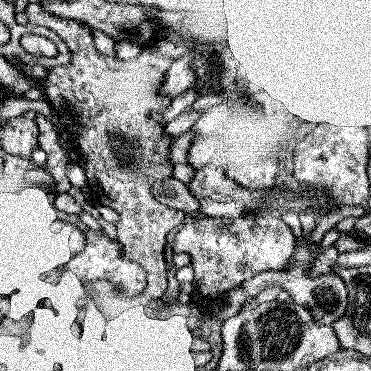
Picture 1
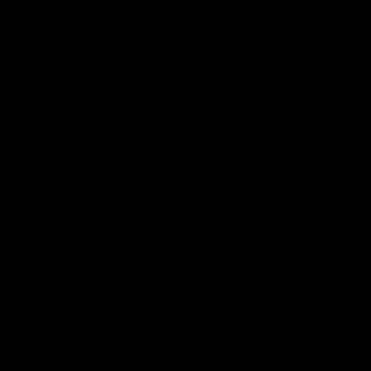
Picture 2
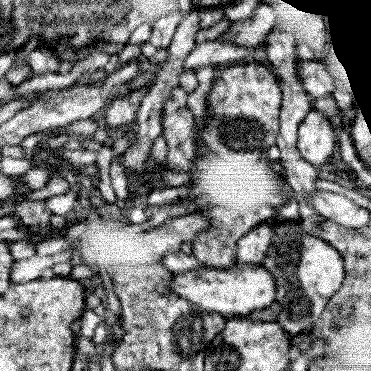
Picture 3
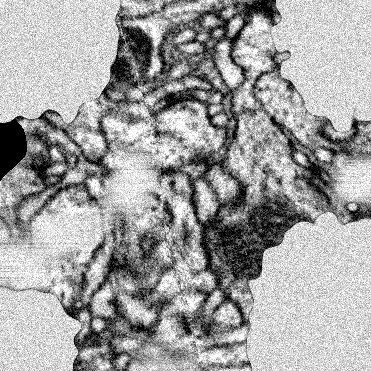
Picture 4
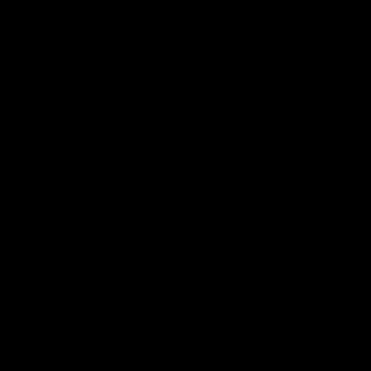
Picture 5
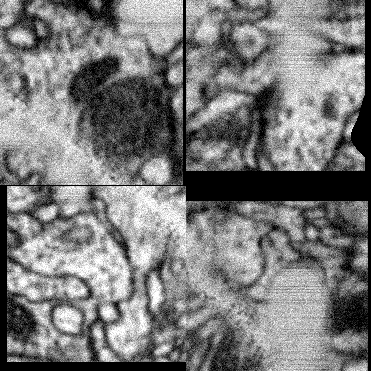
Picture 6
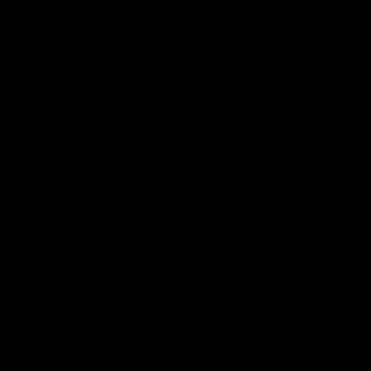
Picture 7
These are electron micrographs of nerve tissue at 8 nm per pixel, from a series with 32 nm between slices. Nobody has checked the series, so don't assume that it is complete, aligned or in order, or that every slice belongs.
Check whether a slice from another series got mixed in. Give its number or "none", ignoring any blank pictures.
3

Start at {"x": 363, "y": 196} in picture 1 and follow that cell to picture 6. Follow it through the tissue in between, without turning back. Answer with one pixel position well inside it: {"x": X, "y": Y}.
{"x": 303, "y": 126}

